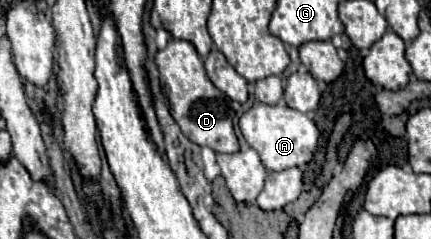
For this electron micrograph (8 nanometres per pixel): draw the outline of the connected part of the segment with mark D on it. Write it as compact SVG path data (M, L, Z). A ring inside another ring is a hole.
M170 39L166 49L156 53L156 65L160 71L160 81L164 87L164 93L170 99L172 105L172 117L180 125L182 133L196 145L206 145L214 149L216 153L236 153L238 139L232 125L230 115L230 101L226 93L214 87L214 83L208 79L204 71L204 63L200 55L196 53L196 47L190 41Z

